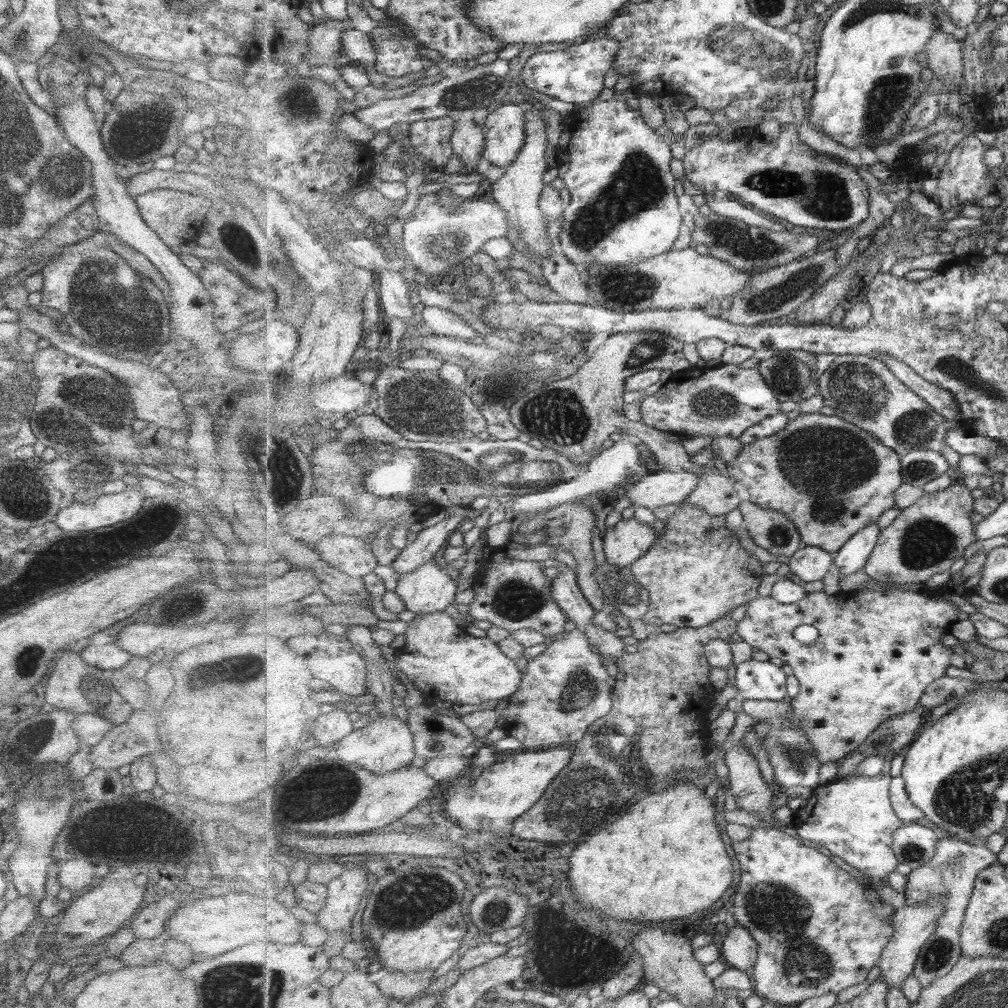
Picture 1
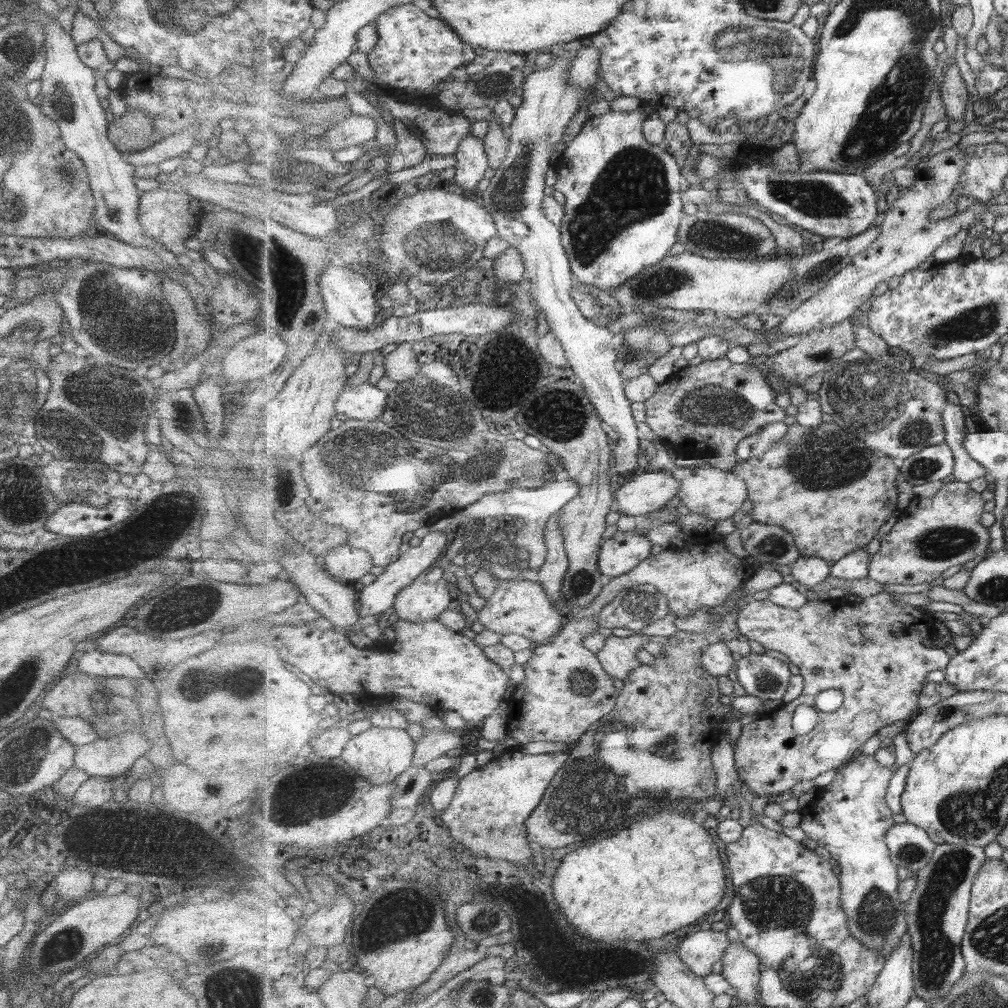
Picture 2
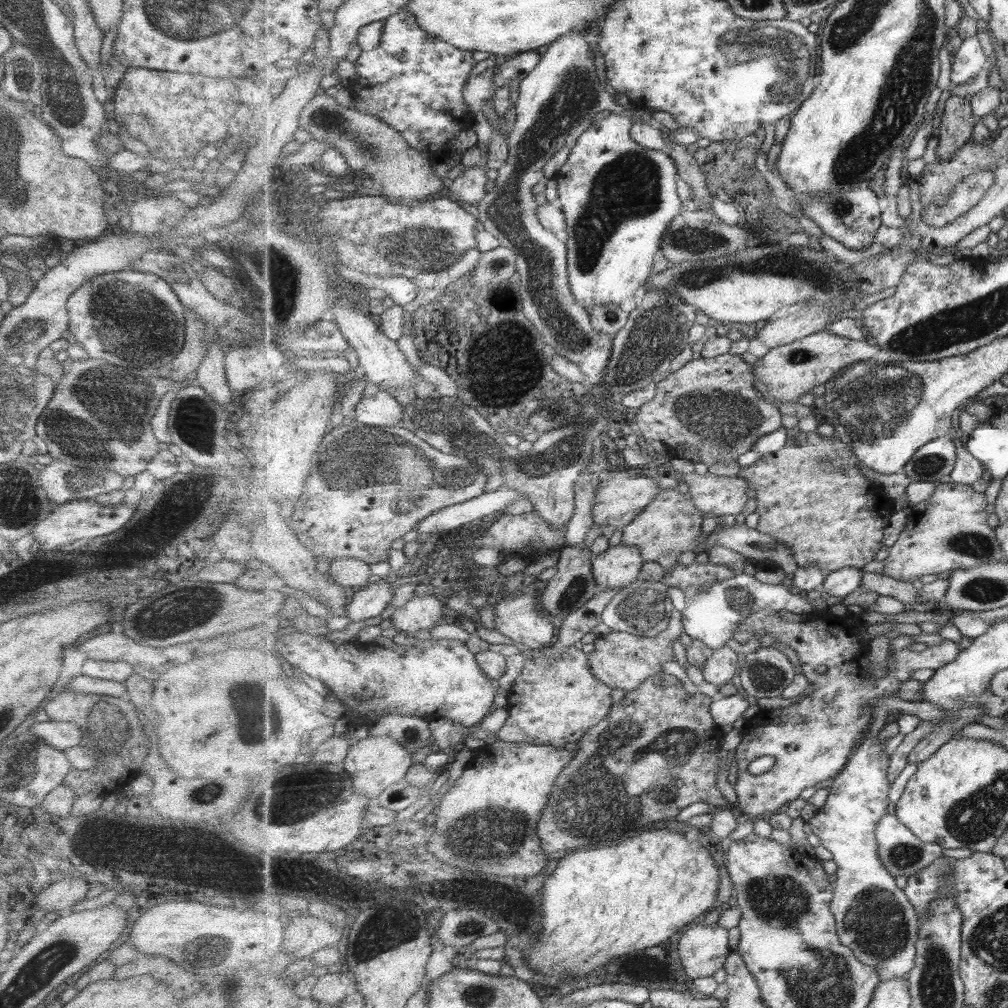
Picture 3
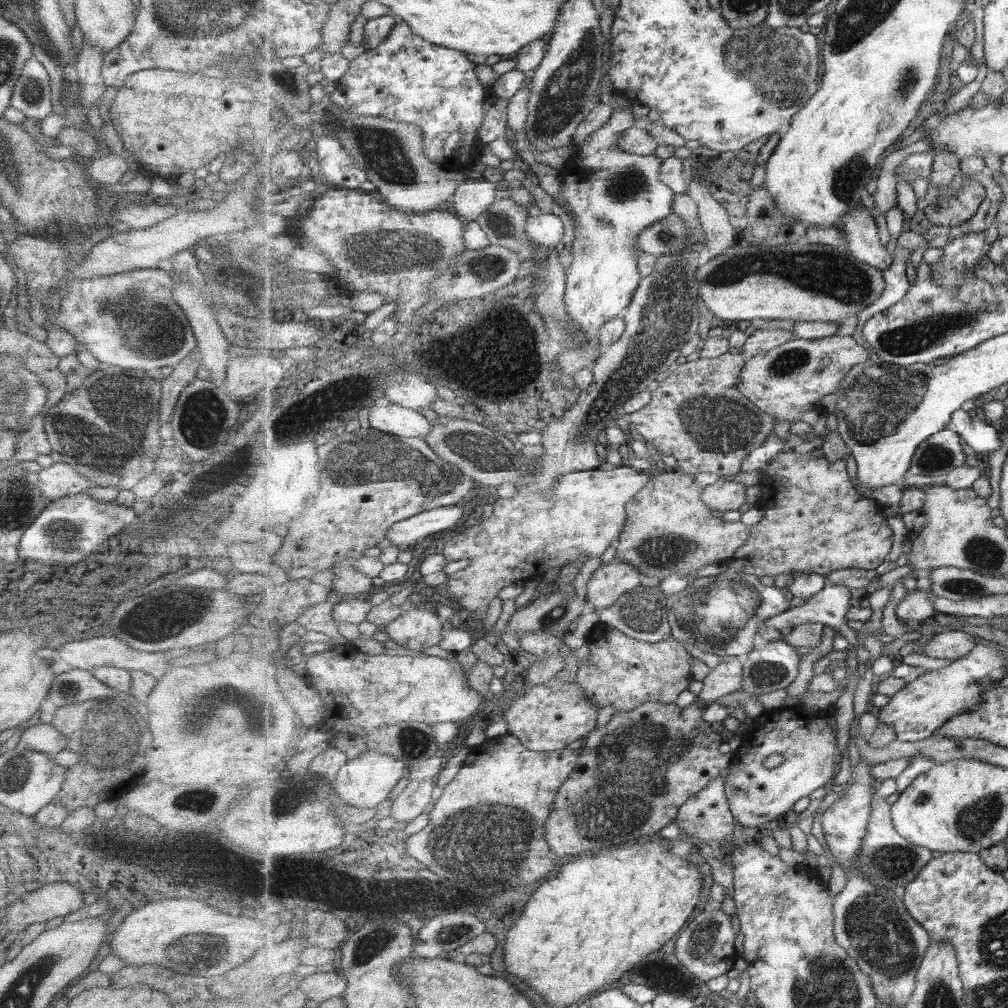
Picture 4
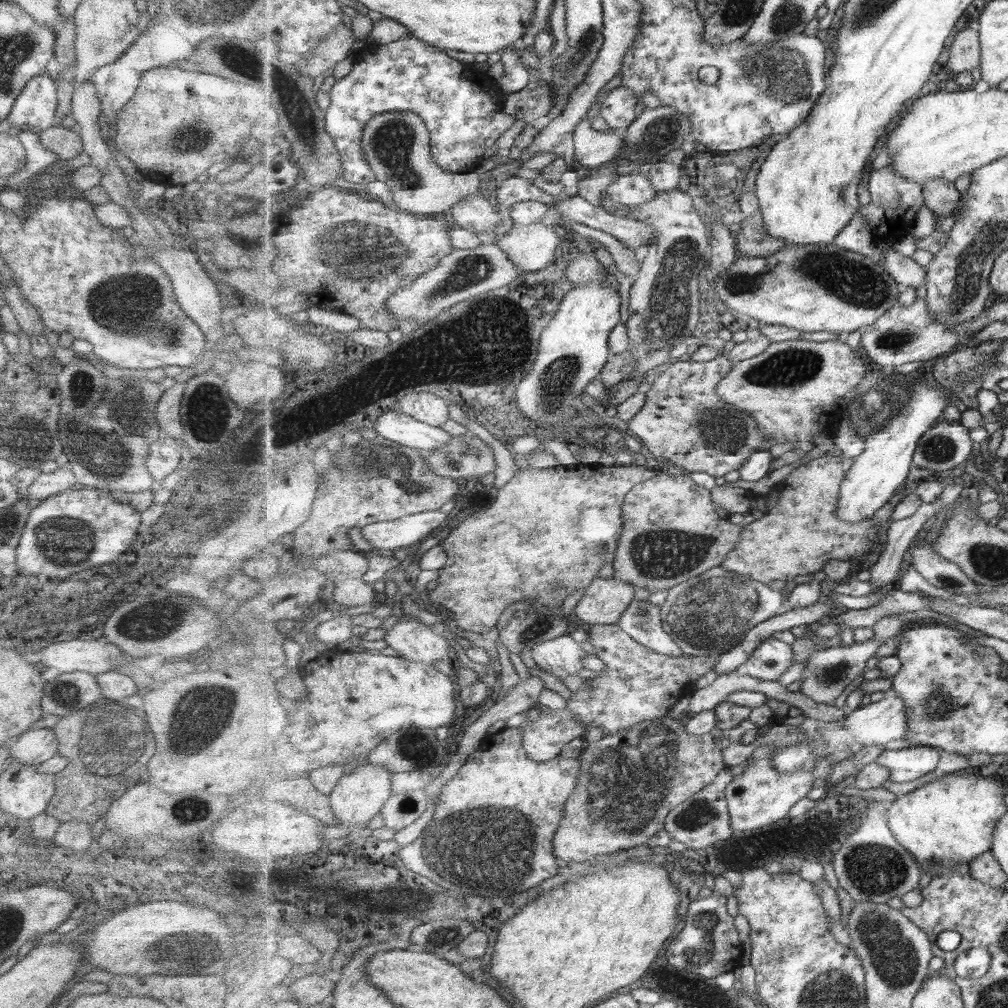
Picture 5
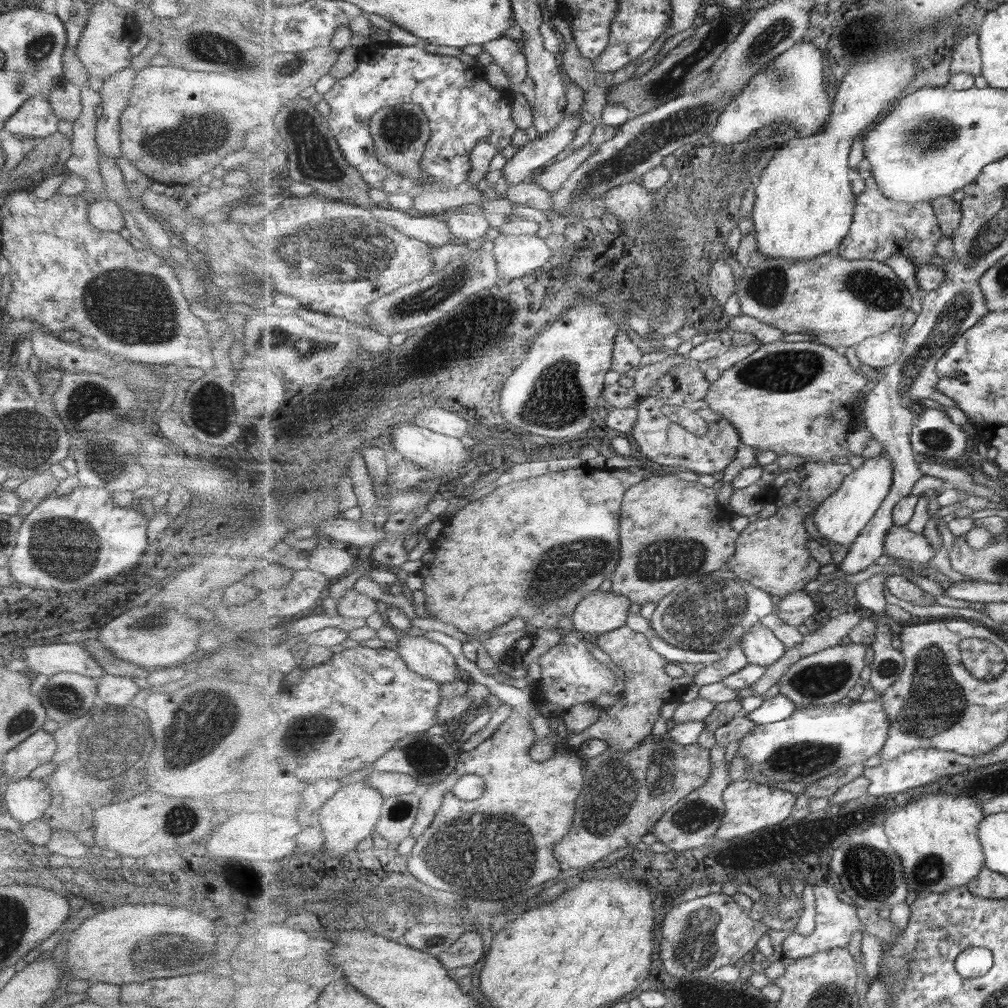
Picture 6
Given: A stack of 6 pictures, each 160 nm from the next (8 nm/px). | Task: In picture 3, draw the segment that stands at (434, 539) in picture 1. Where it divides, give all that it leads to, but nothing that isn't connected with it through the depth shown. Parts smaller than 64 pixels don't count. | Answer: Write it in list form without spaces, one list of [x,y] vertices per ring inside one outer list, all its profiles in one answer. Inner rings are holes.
[[[382,579],[371,583],[364,590],[354,593],[352,602],[347,606],[347,617],[351,622],[357,623],[369,618],[381,616],[387,606],[393,600],[393,592],[396,589],[391,587],[391,579]]]

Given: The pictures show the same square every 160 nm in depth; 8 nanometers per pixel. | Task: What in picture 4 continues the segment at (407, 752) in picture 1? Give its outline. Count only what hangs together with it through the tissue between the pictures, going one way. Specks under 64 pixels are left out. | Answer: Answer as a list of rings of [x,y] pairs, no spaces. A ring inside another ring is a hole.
[[[368,750],[359,754],[357,758],[349,760],[347,766],[338,772],[338,777],[333,781],[334,790],[342,798],[343,806],[352,808],[375,808],[386,802],[391,794],[391,790],[397,786],[397,782],[402,780],[407,768],[402,760],[397,760],[394,756],[381,754],[380,752]]]

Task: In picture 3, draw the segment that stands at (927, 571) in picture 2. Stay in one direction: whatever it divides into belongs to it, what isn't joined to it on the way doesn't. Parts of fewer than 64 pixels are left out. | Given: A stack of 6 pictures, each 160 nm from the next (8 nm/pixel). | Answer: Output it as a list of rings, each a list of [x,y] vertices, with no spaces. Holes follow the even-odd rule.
[[[950,480],[937,483],[934,495],[911,508],[907,523],[879,570],[885,576],[913,582],[925,574],[970,569],[1006,558],[996,527],[987,524],[987,498],[972,485]]]

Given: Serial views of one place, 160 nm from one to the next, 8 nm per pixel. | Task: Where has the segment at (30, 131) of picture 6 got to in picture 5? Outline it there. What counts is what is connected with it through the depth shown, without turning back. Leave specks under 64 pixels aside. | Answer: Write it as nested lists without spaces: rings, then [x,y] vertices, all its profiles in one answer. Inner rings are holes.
[[[48,71],[26,82],[6,117],[9,127],[39,132],[53,125],[57,110],[55,83]]]

